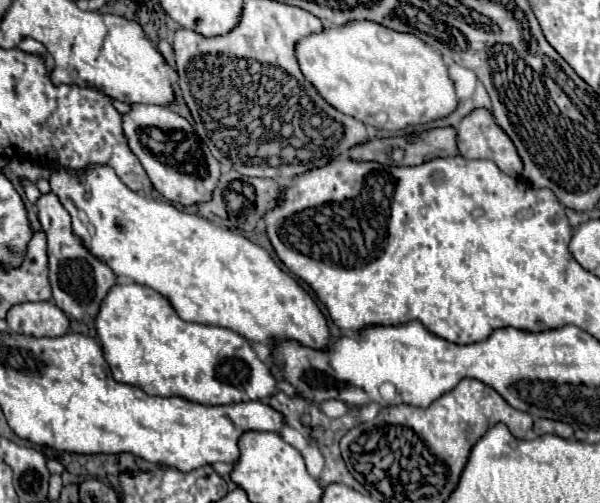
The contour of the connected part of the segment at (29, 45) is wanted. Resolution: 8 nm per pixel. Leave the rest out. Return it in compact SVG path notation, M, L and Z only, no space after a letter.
M22 38L22 42L18 44L18 48L20 50L24 50L24 52L30 52L30 54L40 54L40 56L44 56L44 60L46 62L50 62L50 54L46 52L46 48L38 42L38 40L32 40L32 38Z

